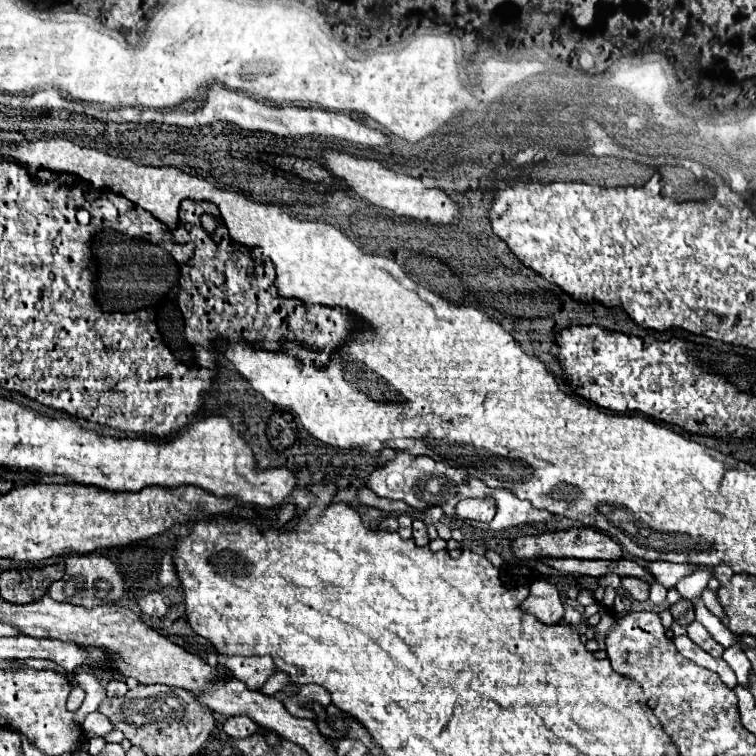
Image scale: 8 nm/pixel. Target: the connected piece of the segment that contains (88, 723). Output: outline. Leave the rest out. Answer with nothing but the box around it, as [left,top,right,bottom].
[81,711,113,739]

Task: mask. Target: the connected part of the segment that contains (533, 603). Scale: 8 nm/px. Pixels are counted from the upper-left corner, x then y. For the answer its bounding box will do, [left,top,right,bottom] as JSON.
[521,581,563,625]

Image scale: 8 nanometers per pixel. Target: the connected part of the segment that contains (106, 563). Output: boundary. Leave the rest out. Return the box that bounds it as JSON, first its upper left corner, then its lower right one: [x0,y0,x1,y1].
[47,555,123,607]

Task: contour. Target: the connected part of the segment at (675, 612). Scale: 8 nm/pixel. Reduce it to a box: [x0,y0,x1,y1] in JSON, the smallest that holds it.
[669,599,695,627]

